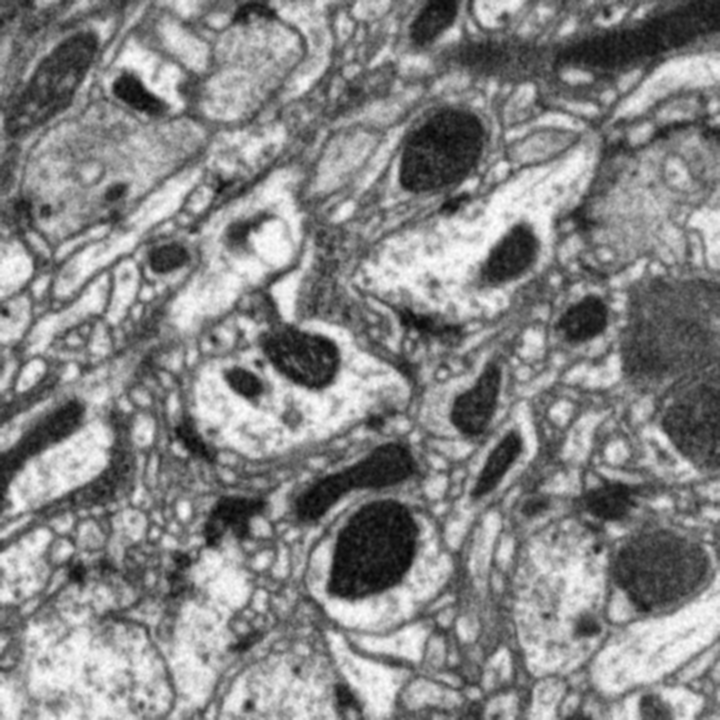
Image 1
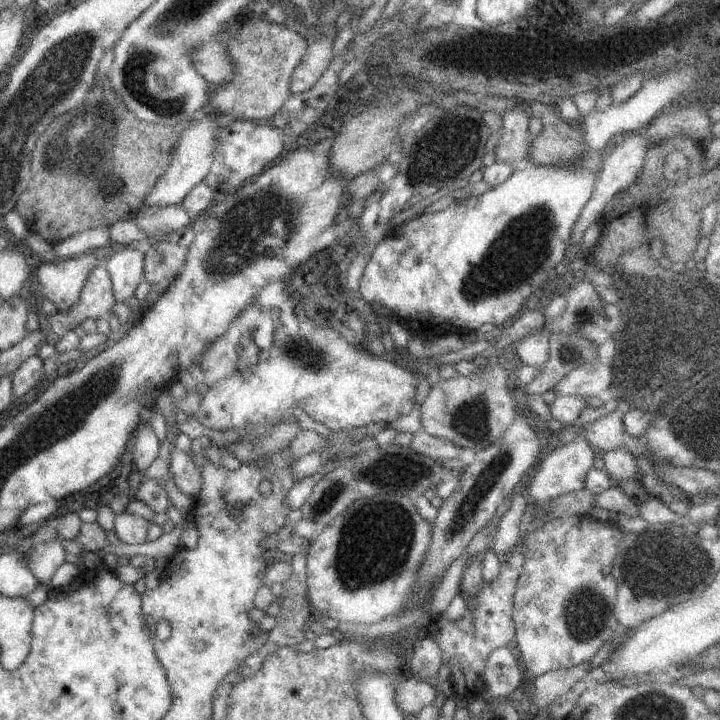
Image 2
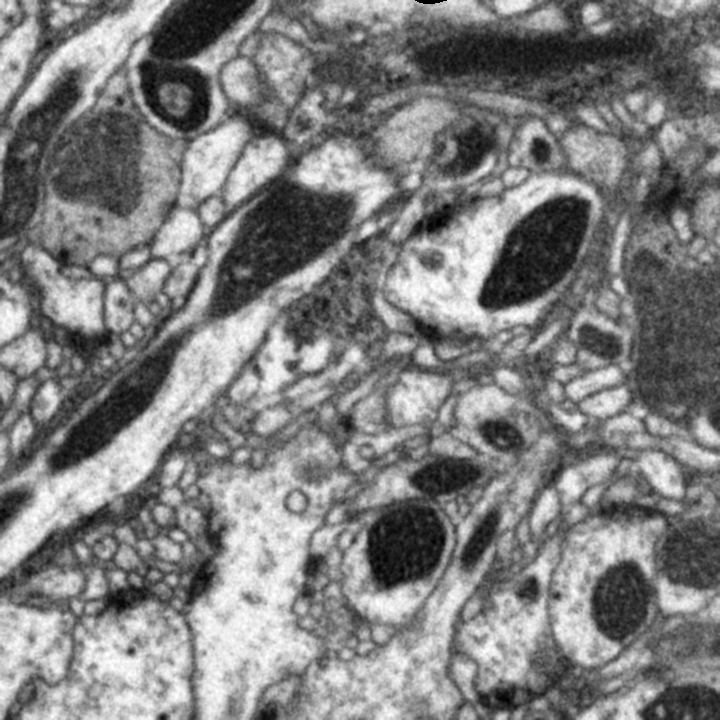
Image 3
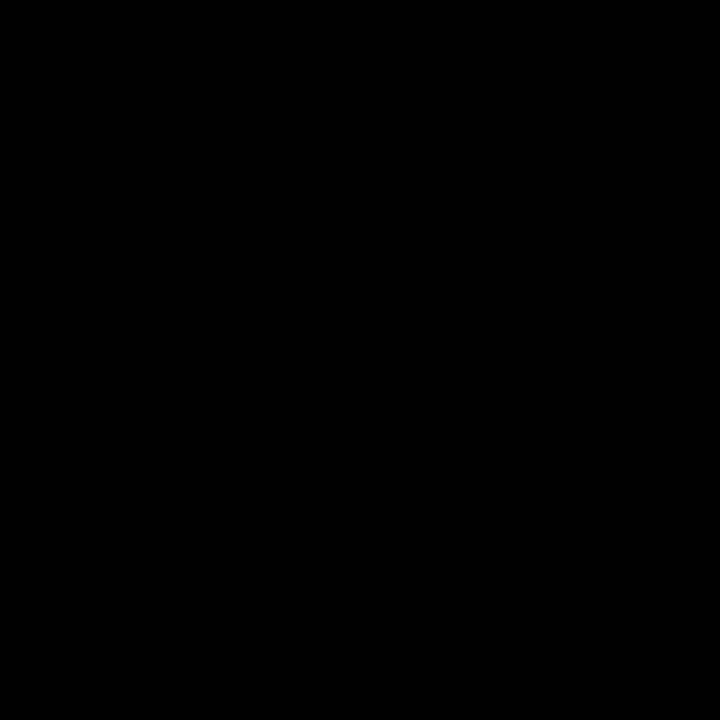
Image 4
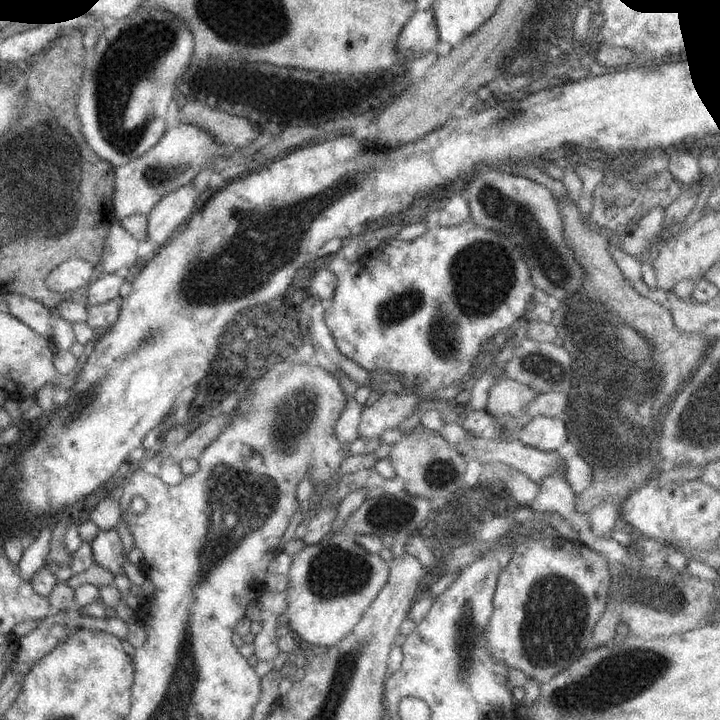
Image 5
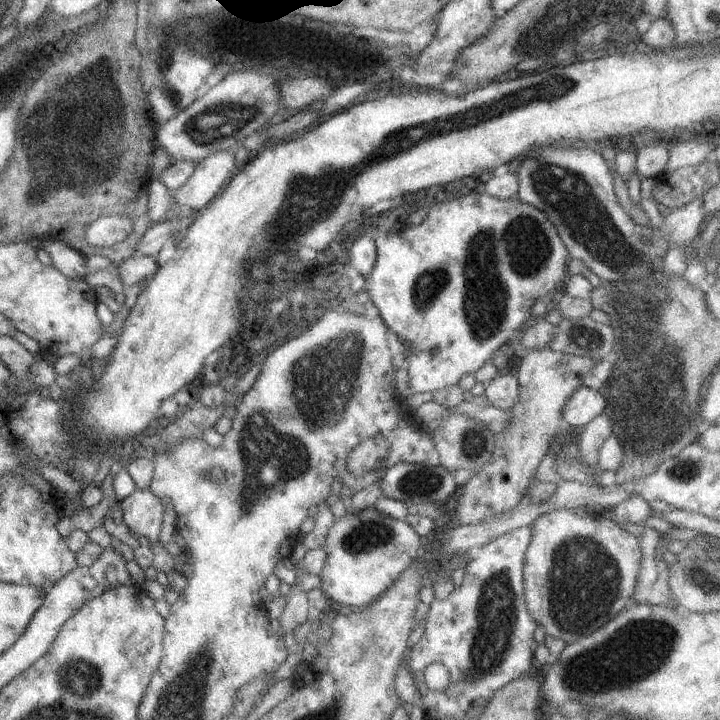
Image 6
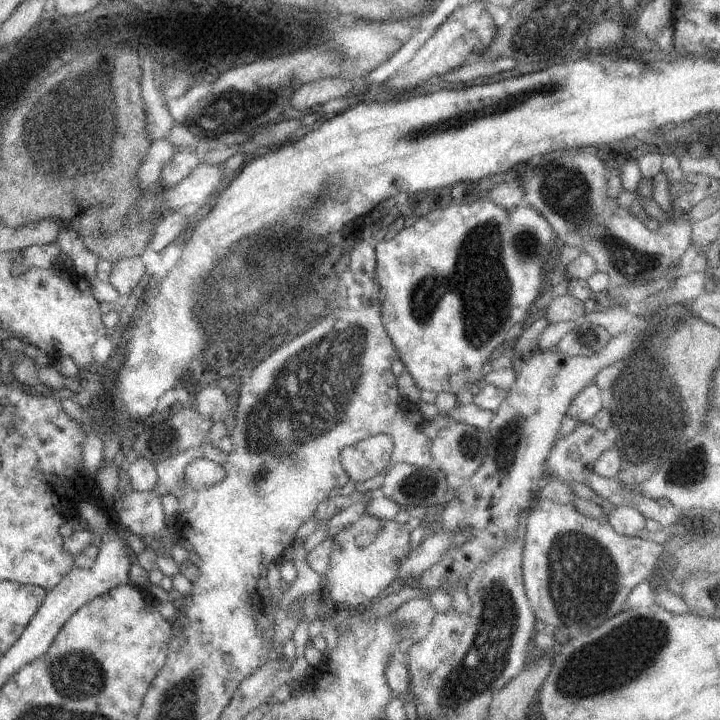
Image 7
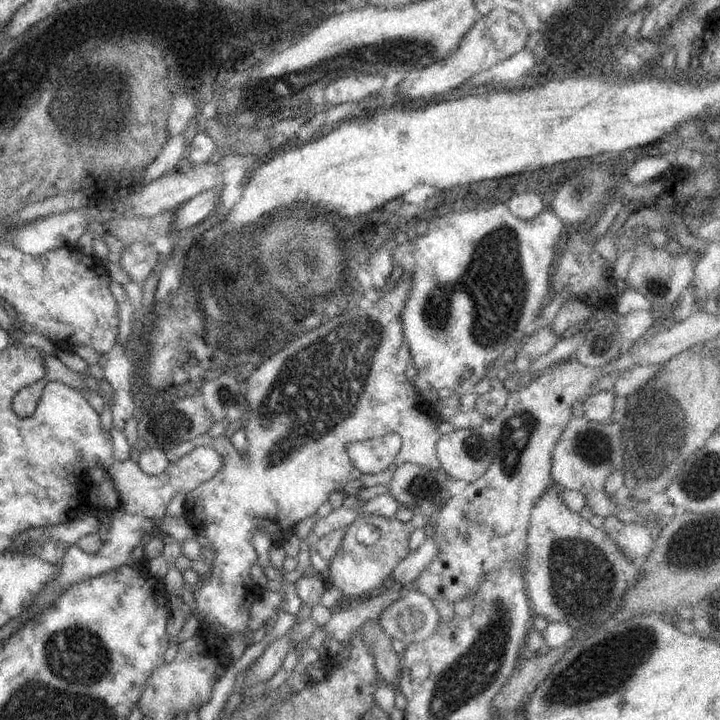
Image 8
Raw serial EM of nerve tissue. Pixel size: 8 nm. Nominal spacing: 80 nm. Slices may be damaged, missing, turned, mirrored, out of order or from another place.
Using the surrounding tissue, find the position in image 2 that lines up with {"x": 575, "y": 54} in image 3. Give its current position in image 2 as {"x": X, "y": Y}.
{"x": 564, "y": 57}

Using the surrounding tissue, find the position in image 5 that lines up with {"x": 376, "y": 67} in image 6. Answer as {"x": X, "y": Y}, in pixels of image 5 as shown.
{"x": 327, "y": 104}

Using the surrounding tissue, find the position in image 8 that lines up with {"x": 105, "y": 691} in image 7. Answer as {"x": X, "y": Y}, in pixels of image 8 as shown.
{"x": 102, "y": 674}

